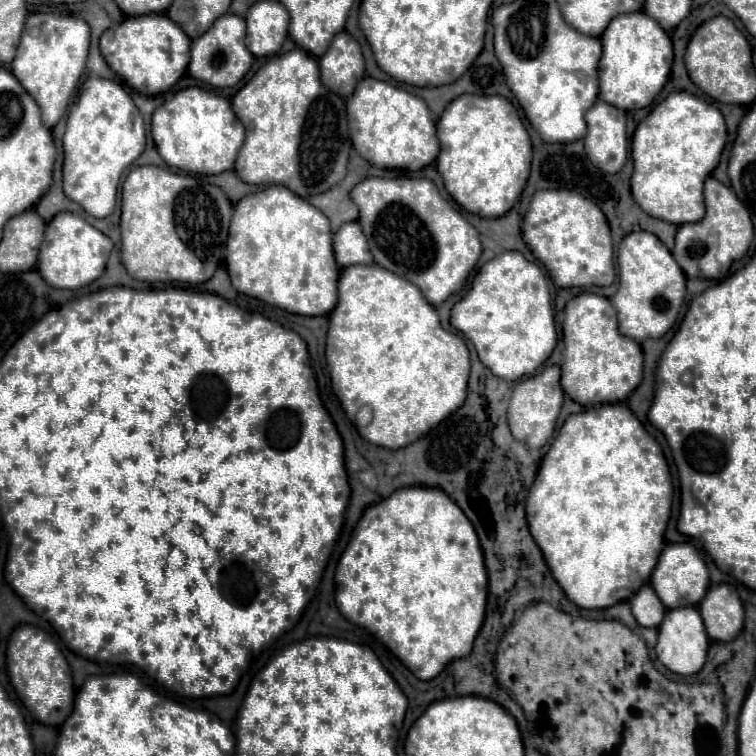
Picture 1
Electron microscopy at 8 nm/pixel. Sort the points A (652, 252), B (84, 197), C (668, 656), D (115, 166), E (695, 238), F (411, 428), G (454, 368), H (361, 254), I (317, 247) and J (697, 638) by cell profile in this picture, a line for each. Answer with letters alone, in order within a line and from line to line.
A
B D
C J
E
F G
H
I

